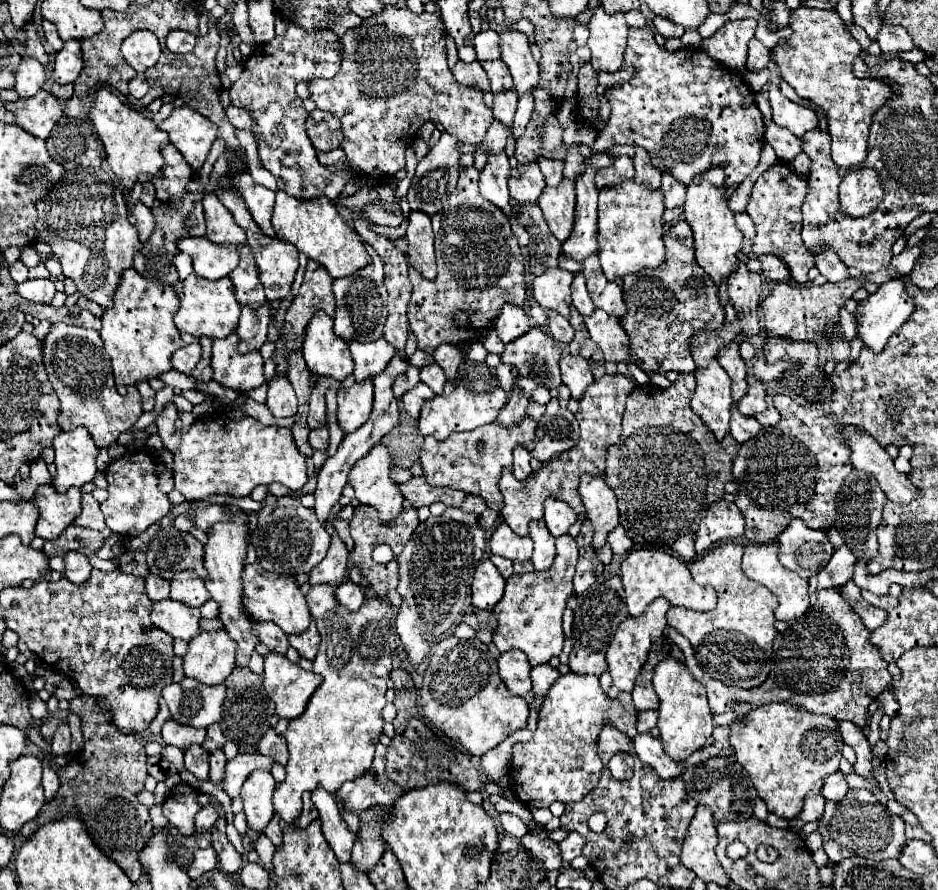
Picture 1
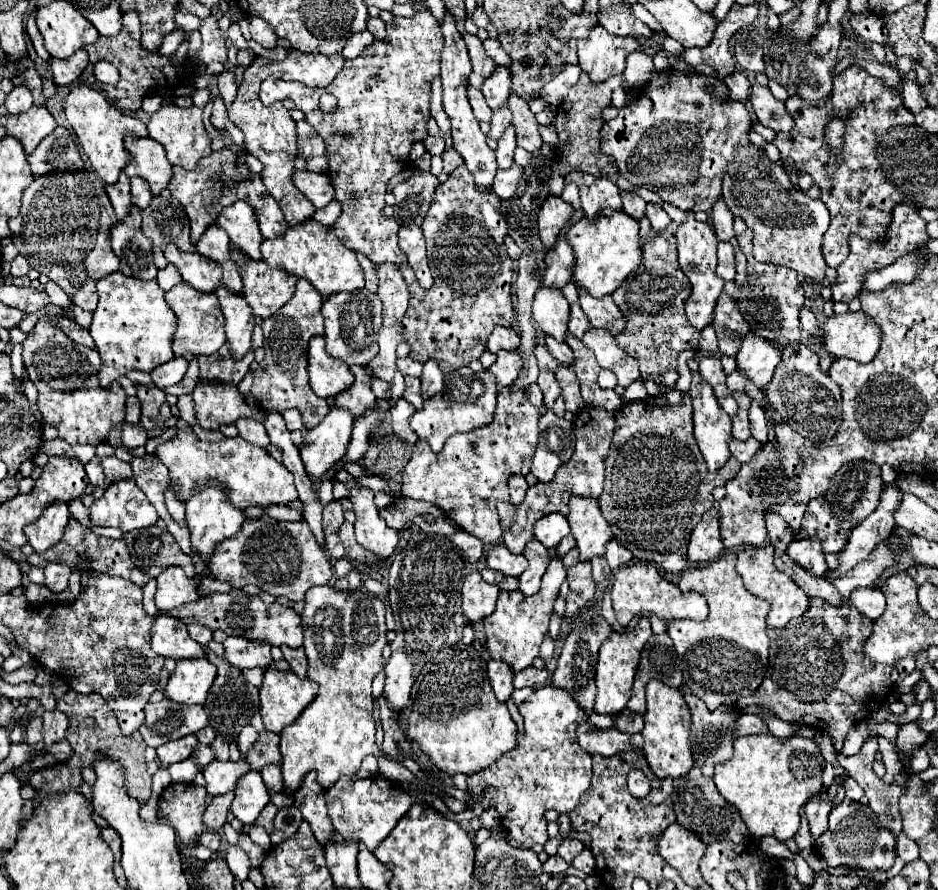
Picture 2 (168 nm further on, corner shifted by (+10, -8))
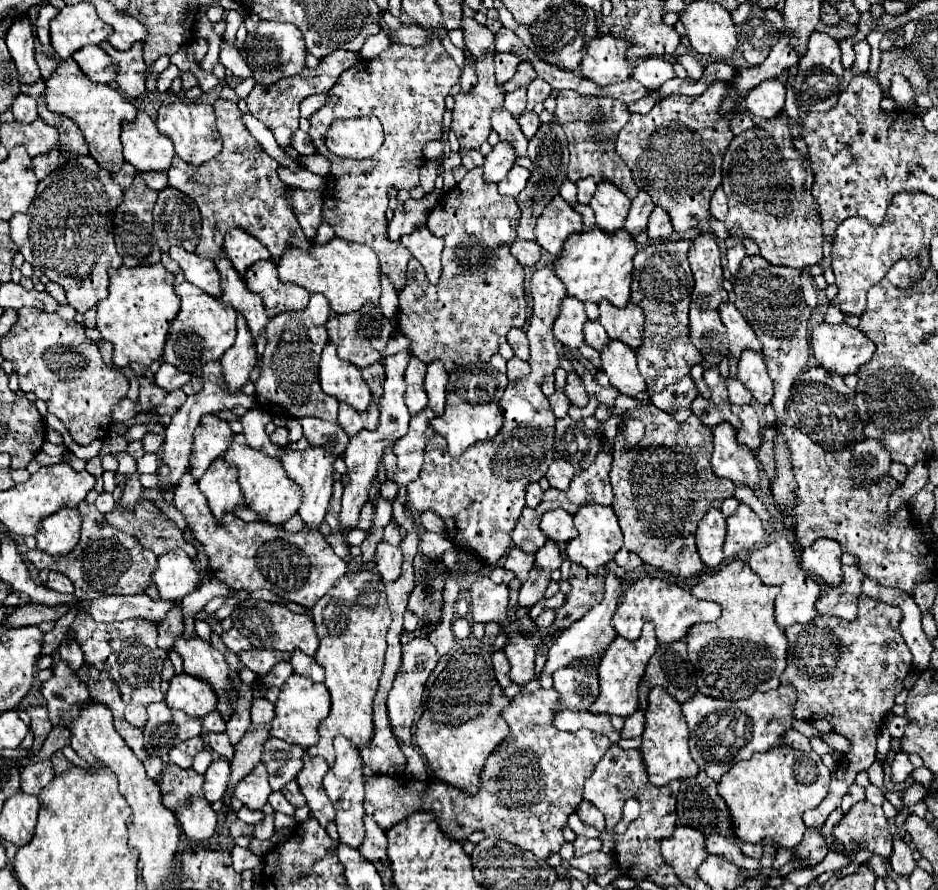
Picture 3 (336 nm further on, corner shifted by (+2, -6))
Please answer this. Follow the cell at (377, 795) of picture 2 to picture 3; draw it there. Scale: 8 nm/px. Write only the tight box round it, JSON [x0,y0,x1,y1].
[366,689,610,859]

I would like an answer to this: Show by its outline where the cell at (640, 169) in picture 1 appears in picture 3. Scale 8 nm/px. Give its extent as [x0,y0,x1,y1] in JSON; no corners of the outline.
[624,191,654,237]

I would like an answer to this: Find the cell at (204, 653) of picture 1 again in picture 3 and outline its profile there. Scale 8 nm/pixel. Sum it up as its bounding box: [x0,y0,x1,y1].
[164,673,218,717]

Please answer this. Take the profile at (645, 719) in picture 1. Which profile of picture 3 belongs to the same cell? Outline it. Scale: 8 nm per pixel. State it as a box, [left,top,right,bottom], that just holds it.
[620,711,644,739]

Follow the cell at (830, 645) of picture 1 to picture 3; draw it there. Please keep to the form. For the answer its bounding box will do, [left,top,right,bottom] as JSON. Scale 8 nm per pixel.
[780,593,912,829]

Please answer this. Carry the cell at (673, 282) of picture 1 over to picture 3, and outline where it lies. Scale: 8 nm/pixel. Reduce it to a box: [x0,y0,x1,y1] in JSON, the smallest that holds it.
[632,241,702,423]

